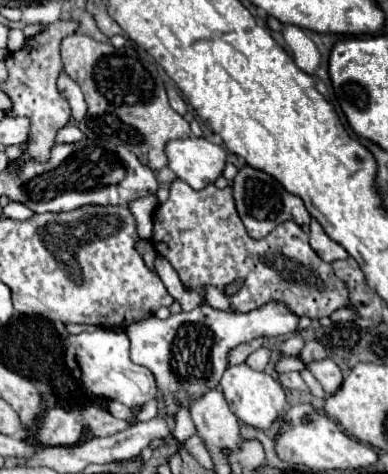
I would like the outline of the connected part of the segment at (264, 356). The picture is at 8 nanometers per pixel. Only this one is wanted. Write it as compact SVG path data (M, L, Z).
M261 347L261 349L257 349L255 353L251 353L245 363L247 363L251 369L255 369L255 371L265 371L269 359L271 359L271 351L269 351L267 347Z

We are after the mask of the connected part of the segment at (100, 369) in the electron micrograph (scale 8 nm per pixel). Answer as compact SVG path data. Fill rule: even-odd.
M97 327L79 335L67 335L63 345L65 353L75 355L75 363L81 371L81 385L91 395L103 397L107 401L119 401L129 409L141 407L145 401L157 397L157 387L151 371L141 365L135 365L129 359L129 337L125 331Z

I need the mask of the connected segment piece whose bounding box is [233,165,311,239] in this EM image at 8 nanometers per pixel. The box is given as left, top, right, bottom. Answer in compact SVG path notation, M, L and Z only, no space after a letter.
M249 165L241 167L237 173L237 177L233 181L233 197L235 197L239 217L245 223L247 233L253 239L261 239L261 237L269 235L279 223L285 223L285 221L295 221L297 225L309 225L309 221L311 221L311 215L307 213L303 201L297 195L287 193L277 179L273 179L271 175L259 171L259 169L253 169Z

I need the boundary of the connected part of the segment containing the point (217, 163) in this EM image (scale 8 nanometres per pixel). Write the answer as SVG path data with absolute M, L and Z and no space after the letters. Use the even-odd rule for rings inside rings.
M205 137L169 141L165 153L169 159L169 169L177 175L177 179L197 191L215 183L227 163L227 151Z

